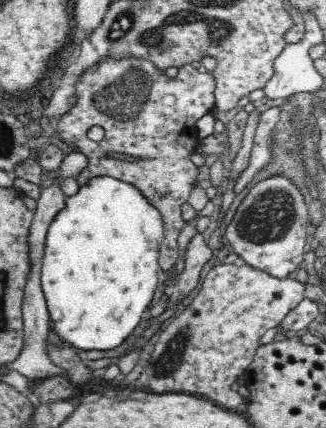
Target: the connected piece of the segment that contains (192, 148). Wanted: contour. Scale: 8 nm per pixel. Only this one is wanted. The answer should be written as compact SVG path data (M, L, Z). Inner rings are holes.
M104 57L82 71L76 81L76 105L59 117L56 131L60 140L76 143L89 157L86 167L74 177L79 185L88 183L88 179L94 179L94 176L107 175L138 187L158 208L164 228L159 249L160 269L174 267L178 259L176 239L185 222L180 214L180 205L188 201L198 173L198 168L187 157L199 151L197 123L214 107L215 84L212 73L203 75L190 64L164 71L142 57ZM94 126L105 131L101 141L88 138L88 130ZM107 151L145 158L131 163L100 157Z

